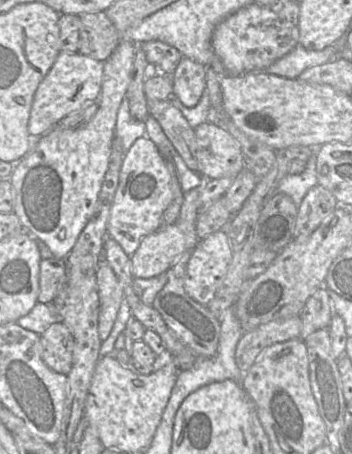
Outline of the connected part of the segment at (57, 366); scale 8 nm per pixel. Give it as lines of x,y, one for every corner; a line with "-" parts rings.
61,322
51,324
40,335
41,359
56,373
68,375
72,368
74,339
70,330

